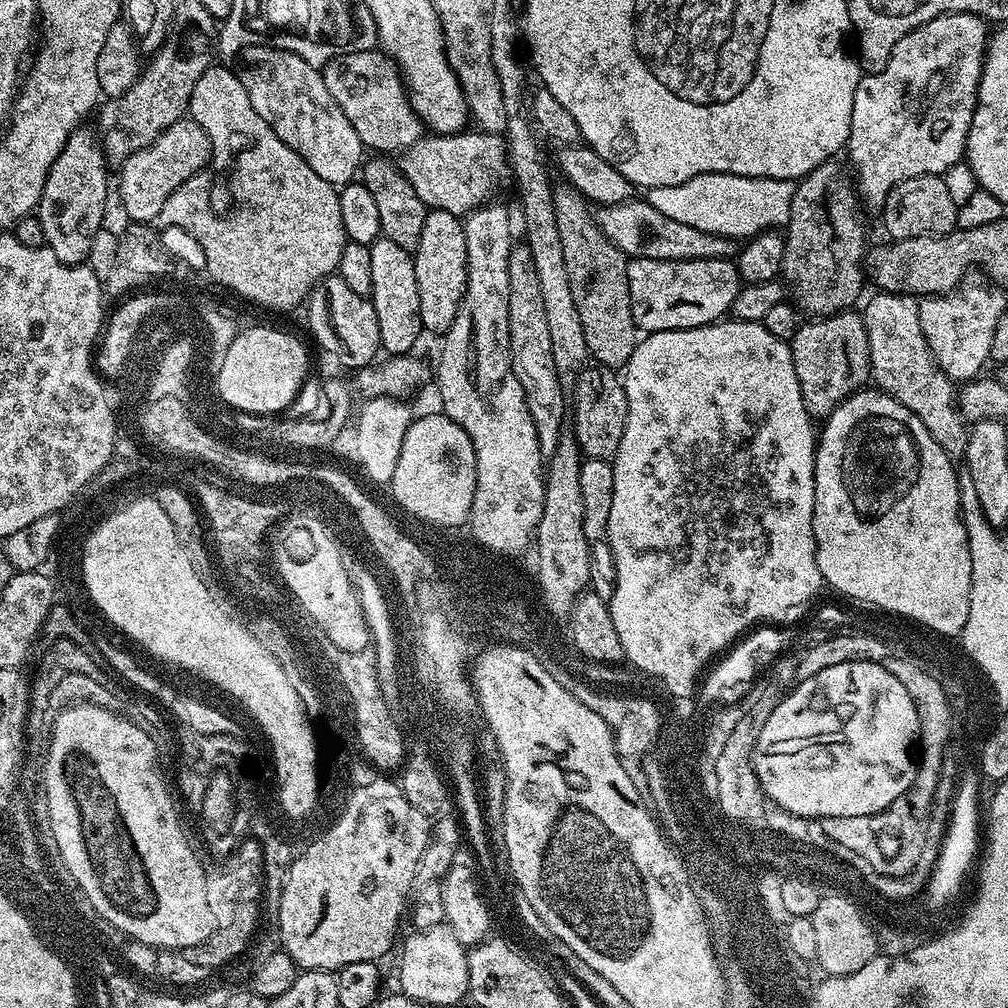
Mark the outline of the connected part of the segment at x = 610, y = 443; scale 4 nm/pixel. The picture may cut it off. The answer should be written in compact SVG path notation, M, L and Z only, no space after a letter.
M592 362L578 373L576 386L570 393L570 428L587 459L611 462L615 458L622 430L626 430L628 411L623 379L613 369Z

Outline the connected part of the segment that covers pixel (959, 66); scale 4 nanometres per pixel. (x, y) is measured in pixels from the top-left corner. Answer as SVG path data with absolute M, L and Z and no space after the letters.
M949 12L918 26L897 41L890 62L886 62L881 72L861 75L858 90L854 90L846 153L852 159L854 187L867 207L869 204L876 210L883 209L890 190L906 178L918 178L922 174L938 176L965 159L989 39L989 25L980 16Z

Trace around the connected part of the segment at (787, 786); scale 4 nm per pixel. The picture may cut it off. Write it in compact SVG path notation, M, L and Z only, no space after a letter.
M846 659L844 662L838 666L825 666L824 670L818 670L818 674L814 674L810 678L807 678L806 681L802 681L800 684L796 685L788 694L785 696L782 702L778 702L778 706L775 707L773 712L768 712L766 715L766 724L762 728L762 732L758 734L755 739L755 747L752 749L751 762L756 768L756 776L760 782L762 790L770 797L778 806L784 808L788 812L792 812L796 816L803 817L813 817L821 818L824 816L865 816L866 814L874 814L875 812L881 812L887 808L893 807L897 803L896 799L903 797L907 793L909 786L914 782L917 761L914 759L914 752L912 756L912 744L917 743L918 737L920 734L920 722L919 722L919 710L915 706L915 702L911 700L910 694L907 693L905 686L902 686L901 682L898 682L898 679L890 674L890 671L886 670L883 666L883 663L876 663L874 661L864 661L864 660L849 660Z

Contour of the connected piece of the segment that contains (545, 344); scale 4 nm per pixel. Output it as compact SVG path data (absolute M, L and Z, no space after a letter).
M527 243L515 245L510 254L510 350L512 351L512 369L522 382L522 390L526 394L526 406L530 410L530 418L534 418L534 430L538 434L540 453L551 458L560 441L560 433L566 428L566 394L558 382L558 374L554 370L554 353L550 347L550 330L546 327L546 310L542 310L542 290L538 290L538 274L534 270L532 255Z

